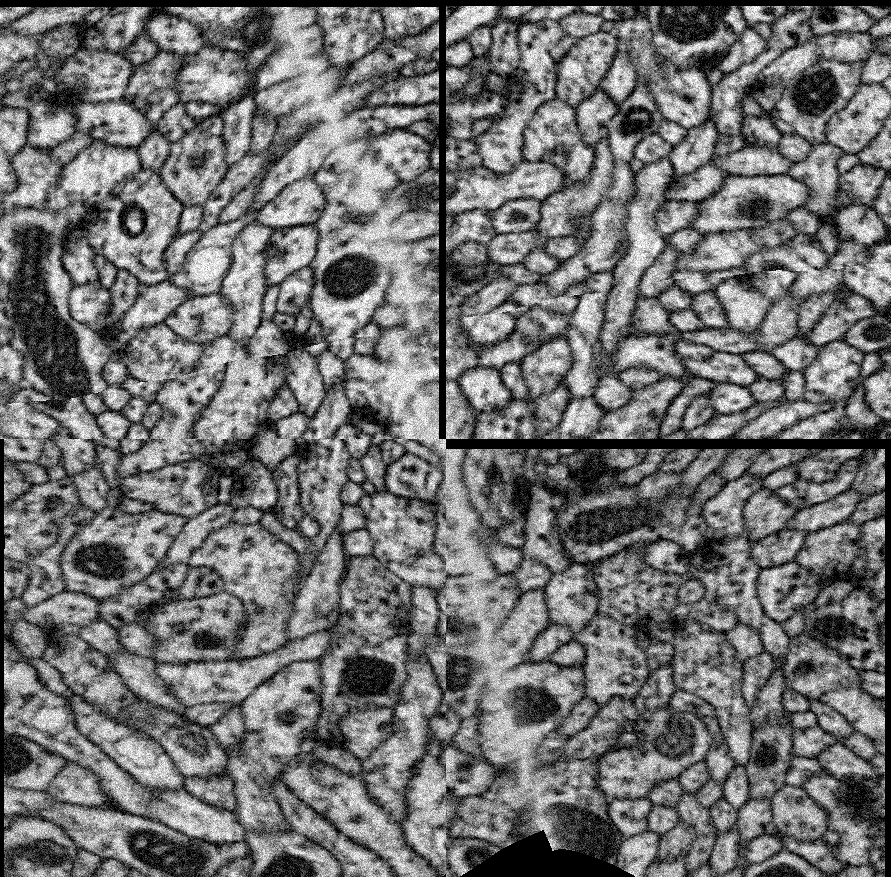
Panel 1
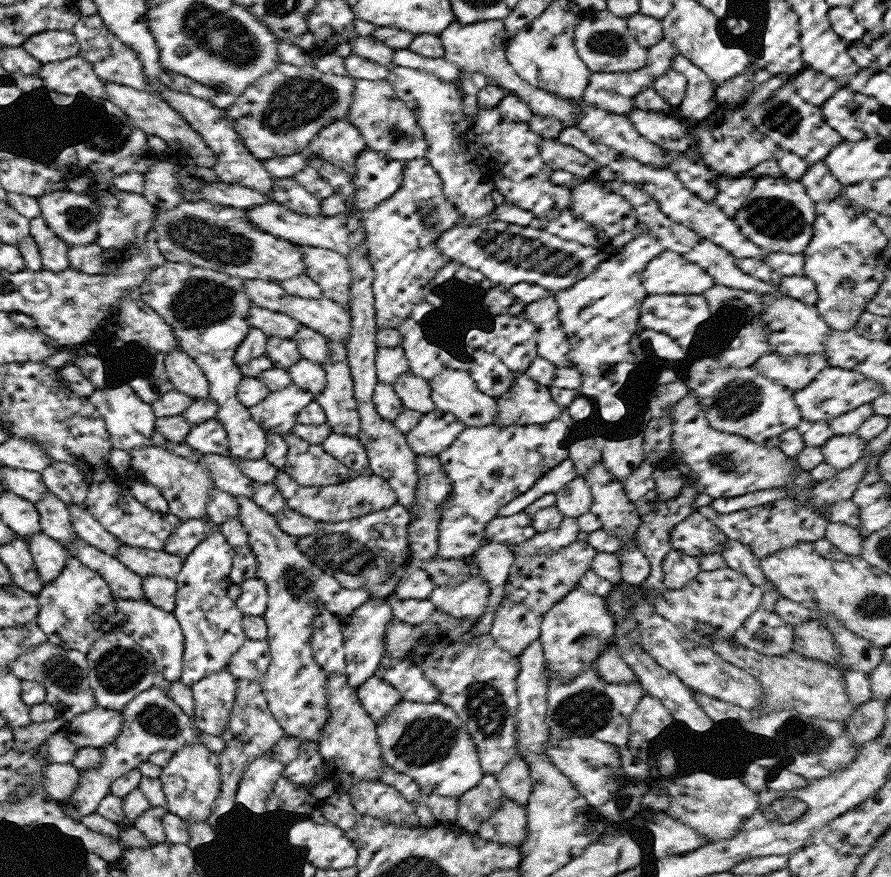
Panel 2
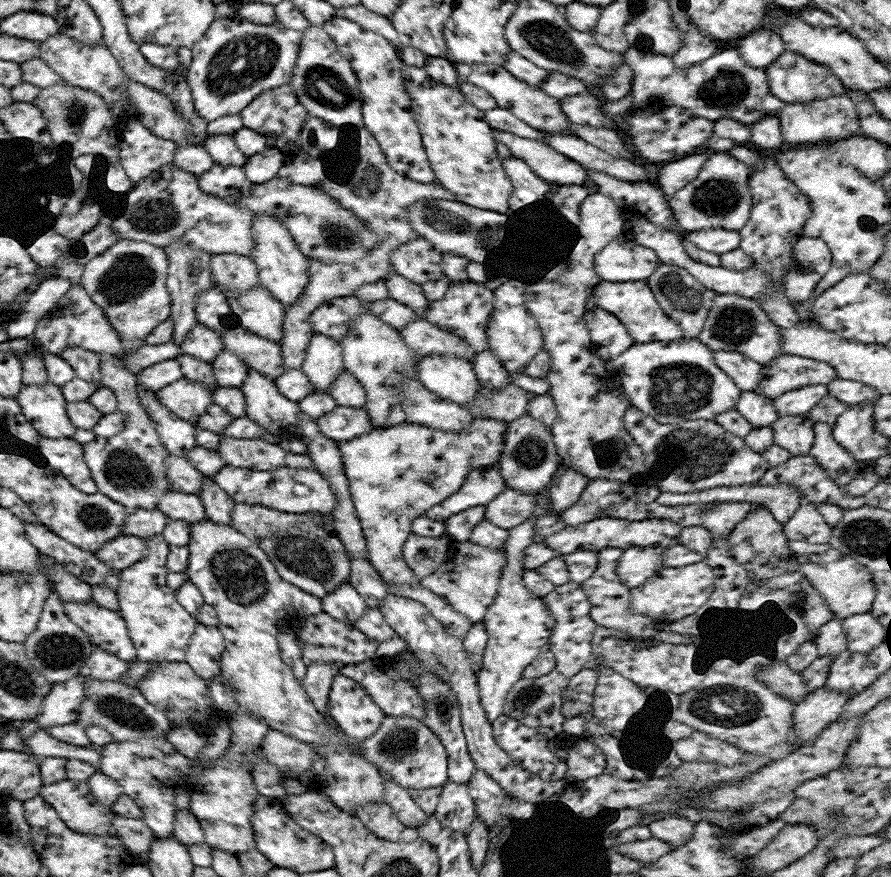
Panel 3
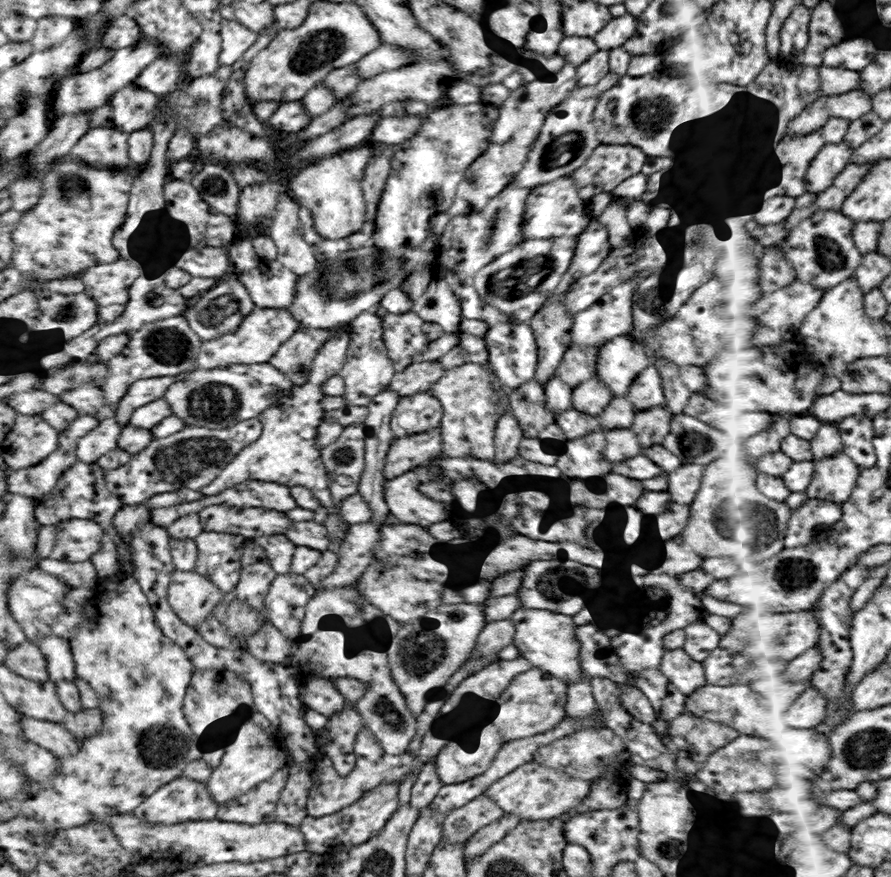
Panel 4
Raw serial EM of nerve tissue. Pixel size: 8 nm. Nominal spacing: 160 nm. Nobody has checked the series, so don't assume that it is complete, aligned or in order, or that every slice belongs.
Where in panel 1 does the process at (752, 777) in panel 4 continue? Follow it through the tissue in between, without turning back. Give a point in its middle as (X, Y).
(811, 669)

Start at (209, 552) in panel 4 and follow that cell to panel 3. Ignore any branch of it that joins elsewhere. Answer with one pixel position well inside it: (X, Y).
(638, 565)

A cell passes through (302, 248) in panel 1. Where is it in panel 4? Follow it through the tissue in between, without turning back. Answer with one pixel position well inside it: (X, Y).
(262, 332)

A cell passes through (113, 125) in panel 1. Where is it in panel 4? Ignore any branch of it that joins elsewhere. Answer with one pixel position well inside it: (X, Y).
(101, 148)

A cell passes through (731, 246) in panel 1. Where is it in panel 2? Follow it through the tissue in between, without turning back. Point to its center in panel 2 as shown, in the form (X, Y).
(329, 319)

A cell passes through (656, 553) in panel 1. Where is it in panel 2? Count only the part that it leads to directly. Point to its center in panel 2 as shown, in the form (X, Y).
(253, 600)

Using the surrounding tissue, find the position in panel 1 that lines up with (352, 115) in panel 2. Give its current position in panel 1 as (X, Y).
(601, 70)

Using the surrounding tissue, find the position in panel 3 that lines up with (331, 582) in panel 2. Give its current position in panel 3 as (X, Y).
(268, 573)

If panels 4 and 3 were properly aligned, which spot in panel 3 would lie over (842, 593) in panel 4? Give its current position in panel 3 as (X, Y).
(53, 535)

